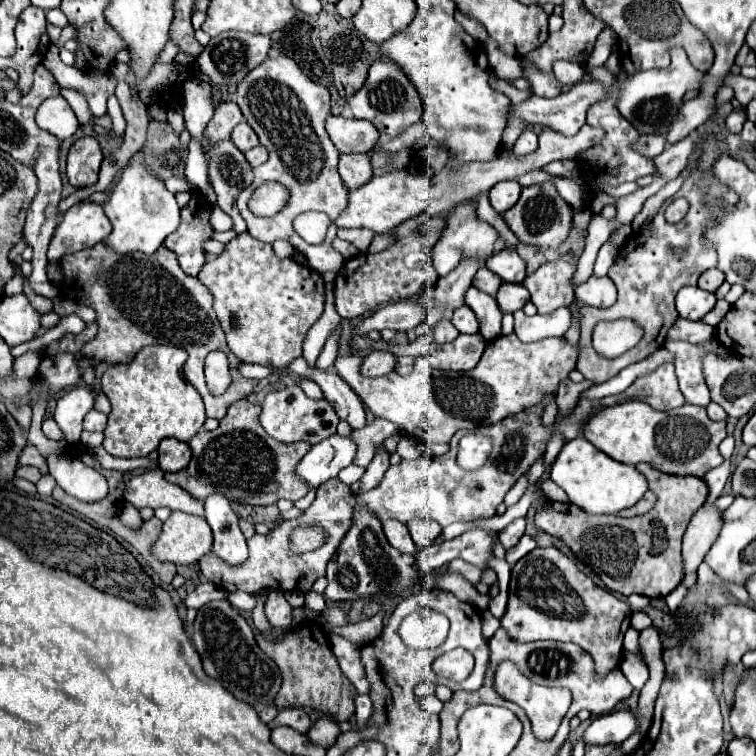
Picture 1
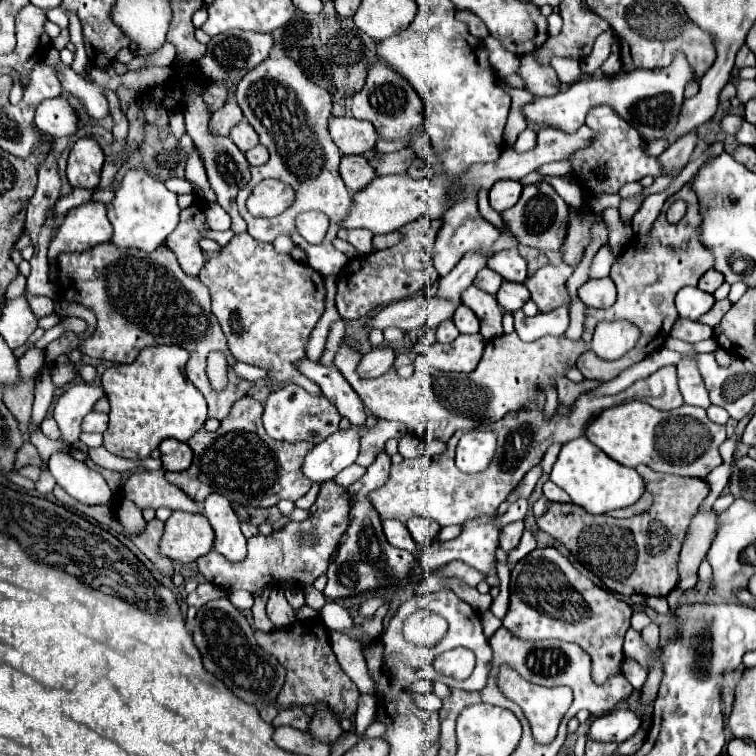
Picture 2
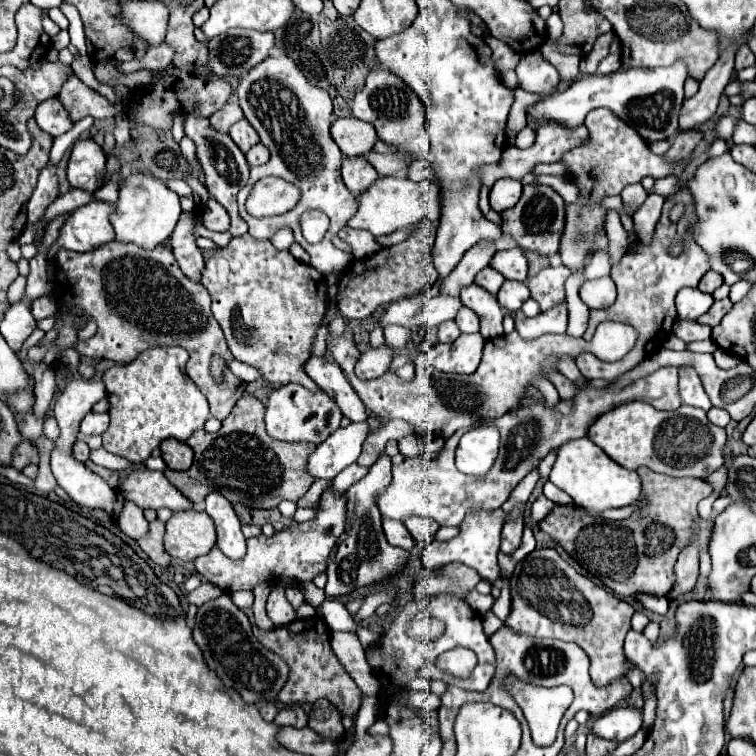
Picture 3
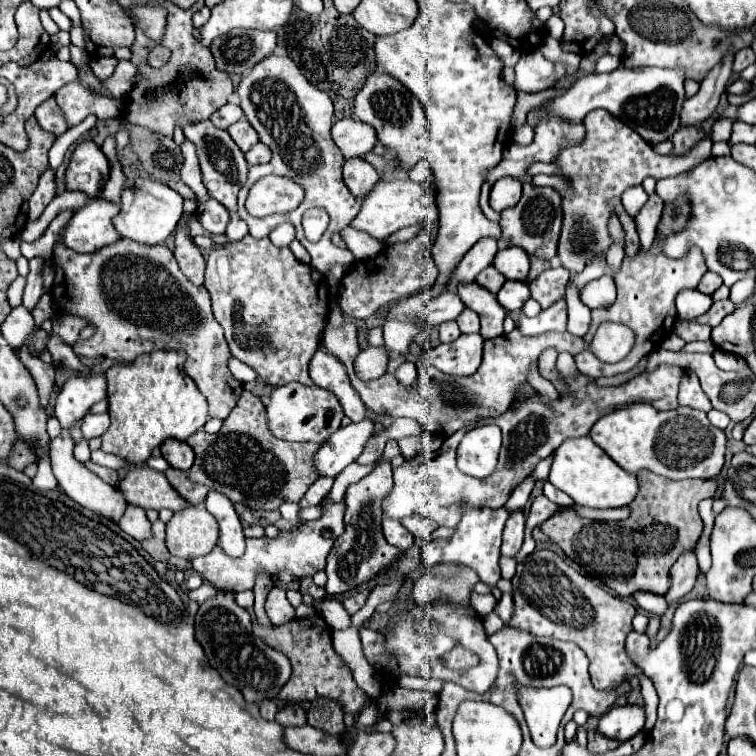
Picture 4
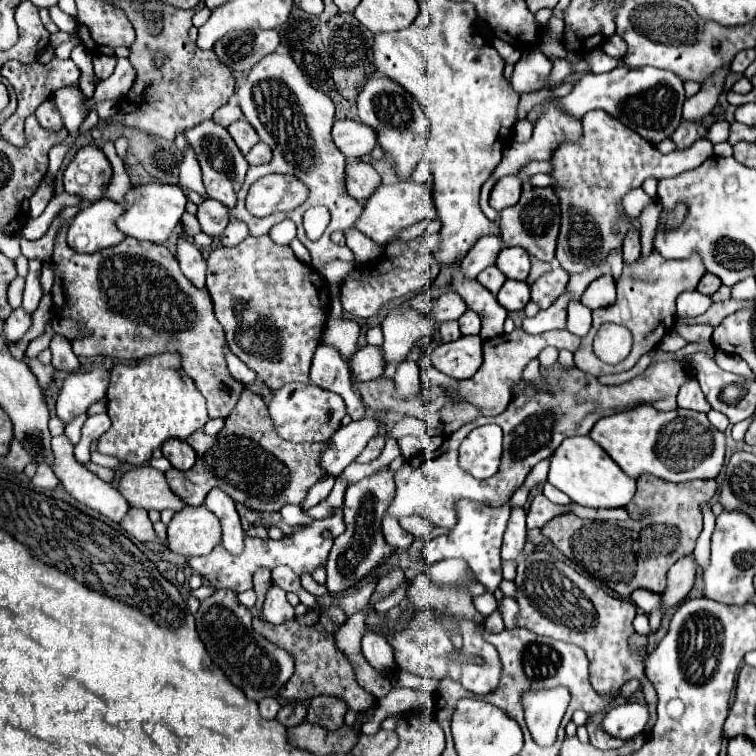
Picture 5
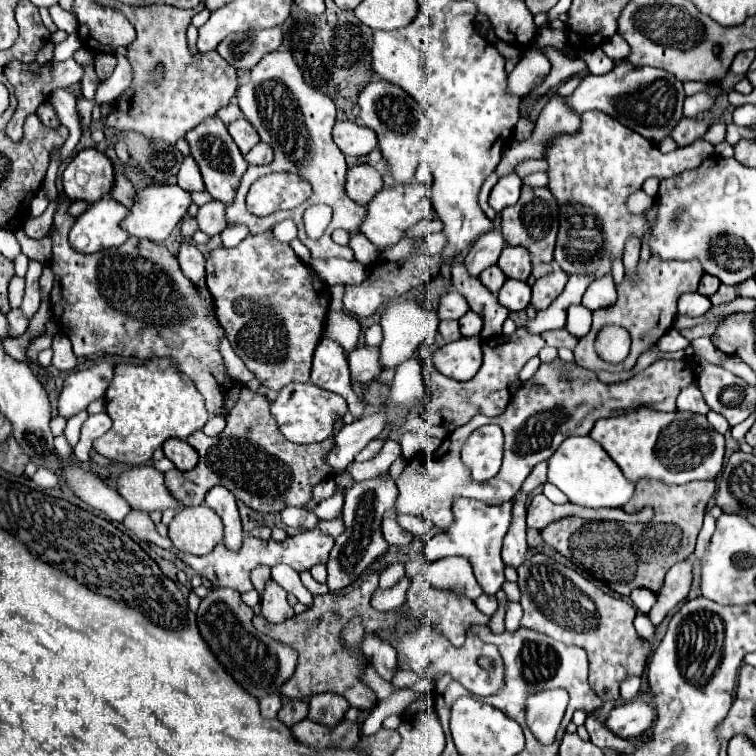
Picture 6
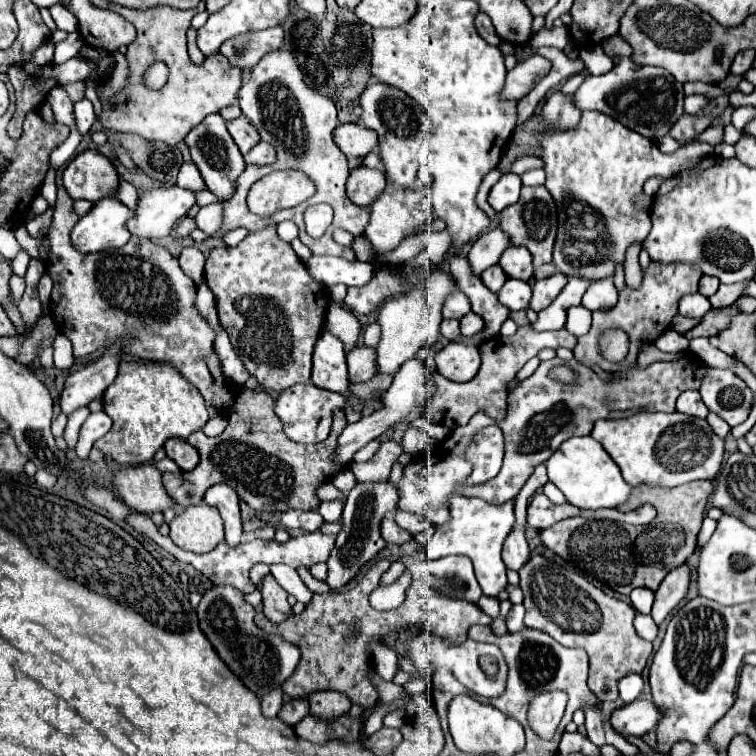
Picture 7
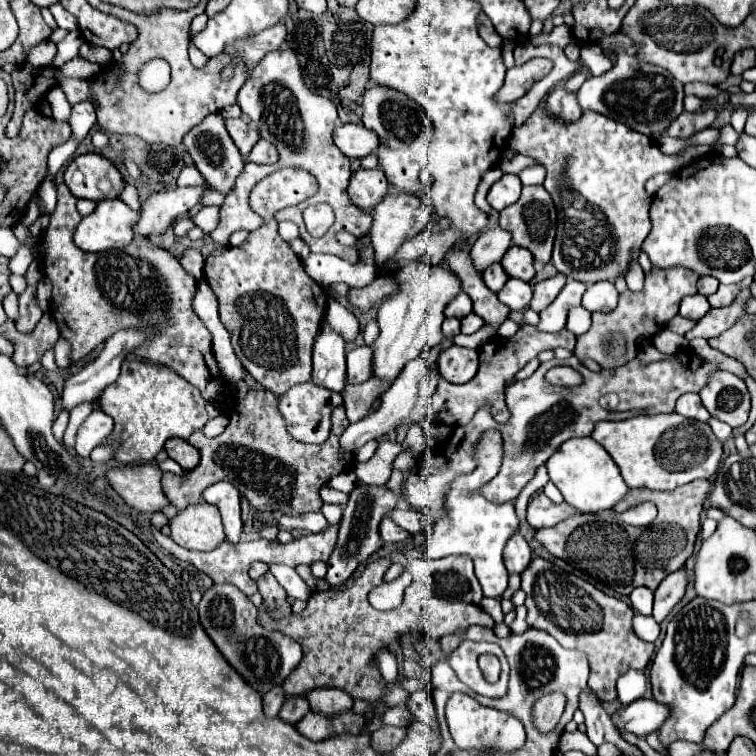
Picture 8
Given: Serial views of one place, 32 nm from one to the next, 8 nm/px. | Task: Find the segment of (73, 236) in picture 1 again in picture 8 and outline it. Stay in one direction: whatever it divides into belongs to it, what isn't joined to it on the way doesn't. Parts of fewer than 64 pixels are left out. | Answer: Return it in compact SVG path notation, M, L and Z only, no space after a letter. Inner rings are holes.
M102 200L96 204L96 210L76 226L74 244L84 252L124 248L134 238L132 224L136 224L136 212L122 200Z

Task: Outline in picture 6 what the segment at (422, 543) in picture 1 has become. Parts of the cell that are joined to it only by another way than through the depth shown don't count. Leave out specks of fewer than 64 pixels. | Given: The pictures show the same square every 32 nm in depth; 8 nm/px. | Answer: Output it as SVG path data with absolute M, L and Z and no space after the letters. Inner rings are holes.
M404 514L404 516L396 516L398 524L408 530L412 536L428 536L430 532L430 522L424 520L422 516L410 516L410 514Z

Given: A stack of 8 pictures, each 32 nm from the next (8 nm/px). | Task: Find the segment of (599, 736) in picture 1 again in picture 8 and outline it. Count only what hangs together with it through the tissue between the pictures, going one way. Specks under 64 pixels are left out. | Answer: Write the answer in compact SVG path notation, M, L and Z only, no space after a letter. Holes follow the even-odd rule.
M652 698L634 700L632 704L624 706L612 716L618 730L626 730L636 736L646 736L650 732L656 732L666 718L668 718L668 708L664 704L656 704Z

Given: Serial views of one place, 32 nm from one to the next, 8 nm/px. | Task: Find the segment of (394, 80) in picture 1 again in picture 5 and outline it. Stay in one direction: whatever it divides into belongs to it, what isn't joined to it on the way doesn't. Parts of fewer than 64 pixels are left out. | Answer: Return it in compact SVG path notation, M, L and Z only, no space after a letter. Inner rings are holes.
M372 76L362 92L356 98L356 108L358 108L358 118L360 122L368 124L374 128L378 134L378 144L384 148L386 154L392 156L396 174L402 180L410 180L412 170L422 158L426 138L428 138L428 118L418 104L418 100L408 94L398 82L386 78L386 76Z

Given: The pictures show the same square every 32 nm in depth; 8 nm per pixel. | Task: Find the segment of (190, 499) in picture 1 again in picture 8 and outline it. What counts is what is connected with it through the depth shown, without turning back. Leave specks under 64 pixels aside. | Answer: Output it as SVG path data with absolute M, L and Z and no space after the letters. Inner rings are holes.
M136 464L122 466L108 472L110 486L118 492L118 496L138 512L160 512L170 504L166 498L162 484L162 472L156 464Z

